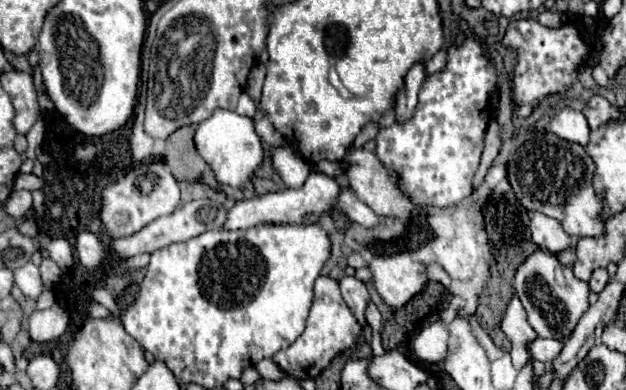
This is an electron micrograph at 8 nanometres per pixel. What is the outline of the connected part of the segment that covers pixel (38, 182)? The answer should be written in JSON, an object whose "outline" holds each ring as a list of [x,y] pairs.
{"outline":[[[30,173],[30,175],[18,175],[16,185],[20,185],[22,189],[28,189],[28,191],[34,191],[34,189],[42,189],[44,181],[40,177],[36,177],[34,173]]]}

